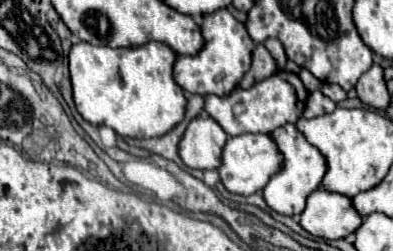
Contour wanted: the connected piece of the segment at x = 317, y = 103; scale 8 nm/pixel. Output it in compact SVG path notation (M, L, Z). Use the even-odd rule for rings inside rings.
M311 92L309 98L307 98L307 106L305 106L305 112L303 116L305 118L315 118L315 116L323 116L323 114L329 114L335 110L335 102L327 96L323 96L323 92Z

